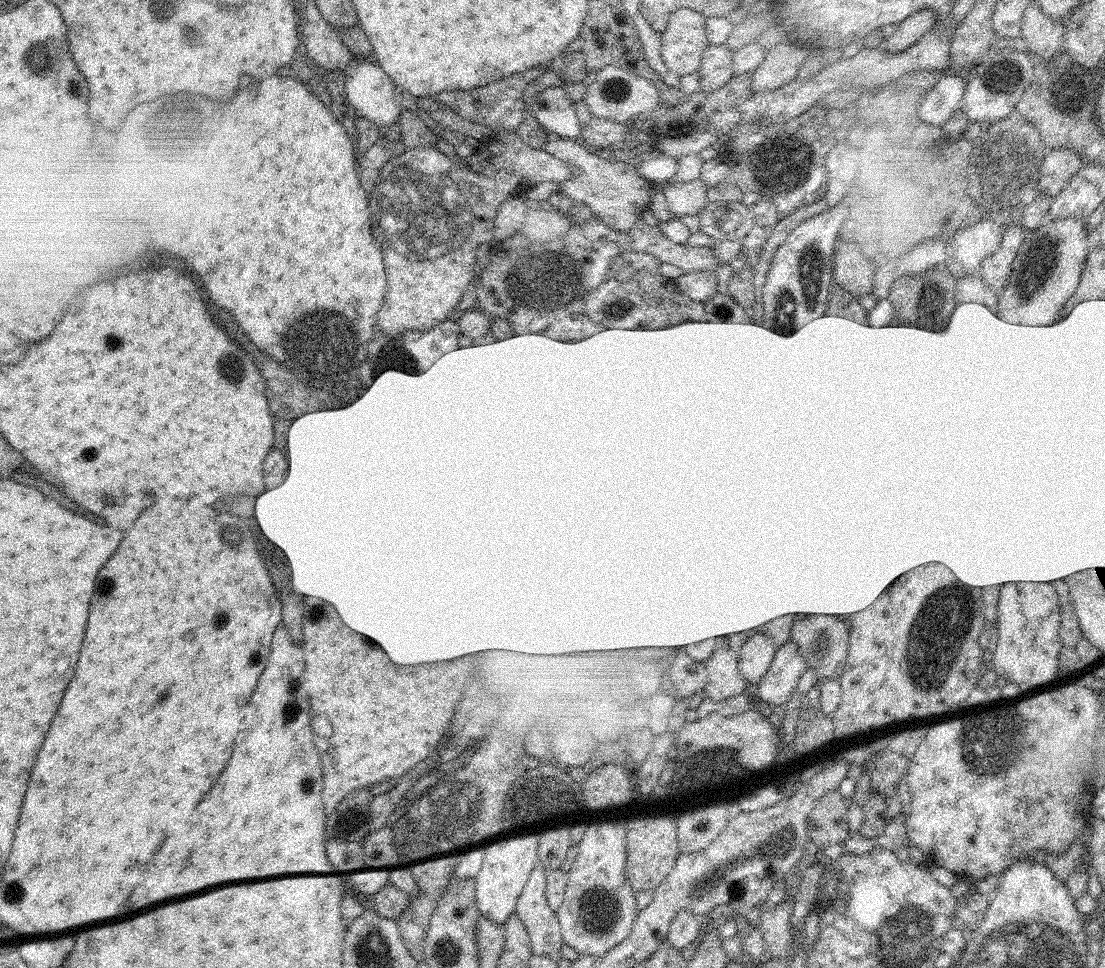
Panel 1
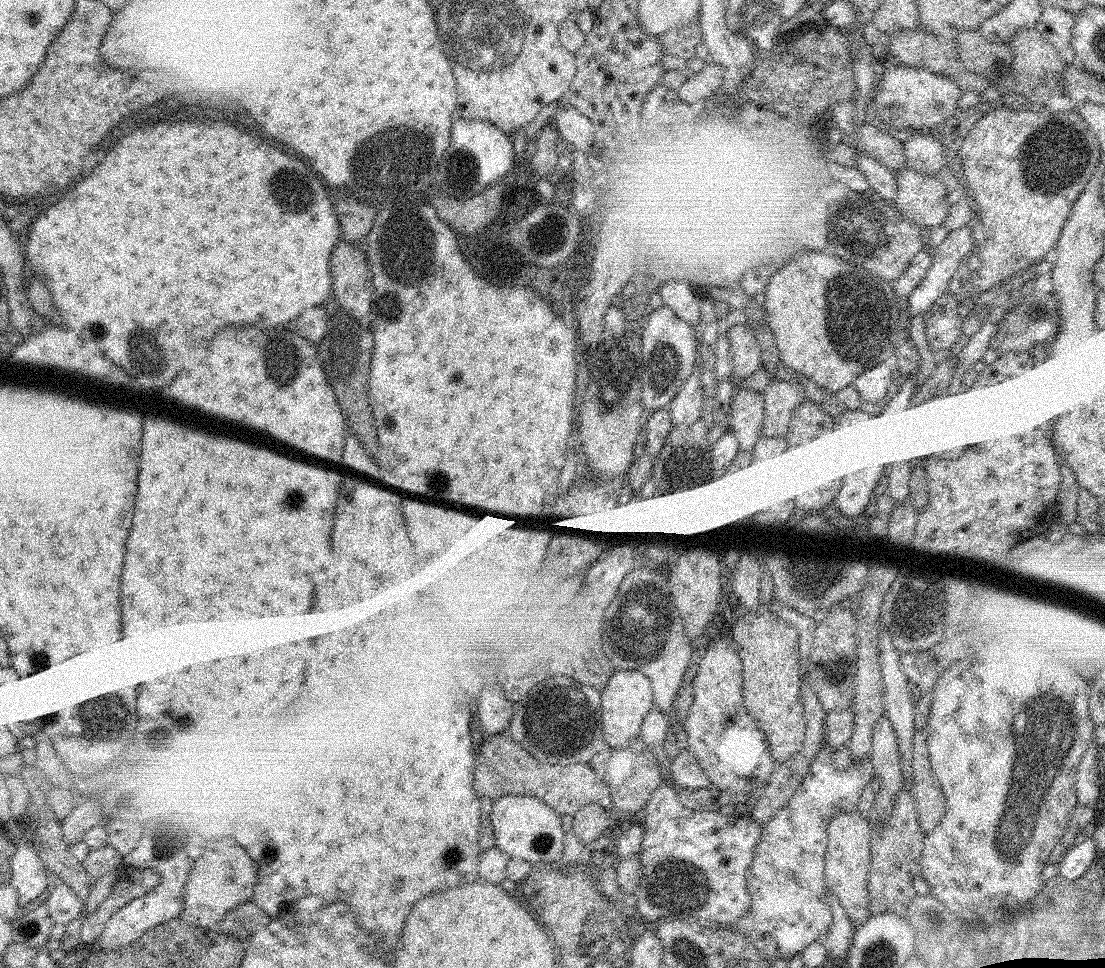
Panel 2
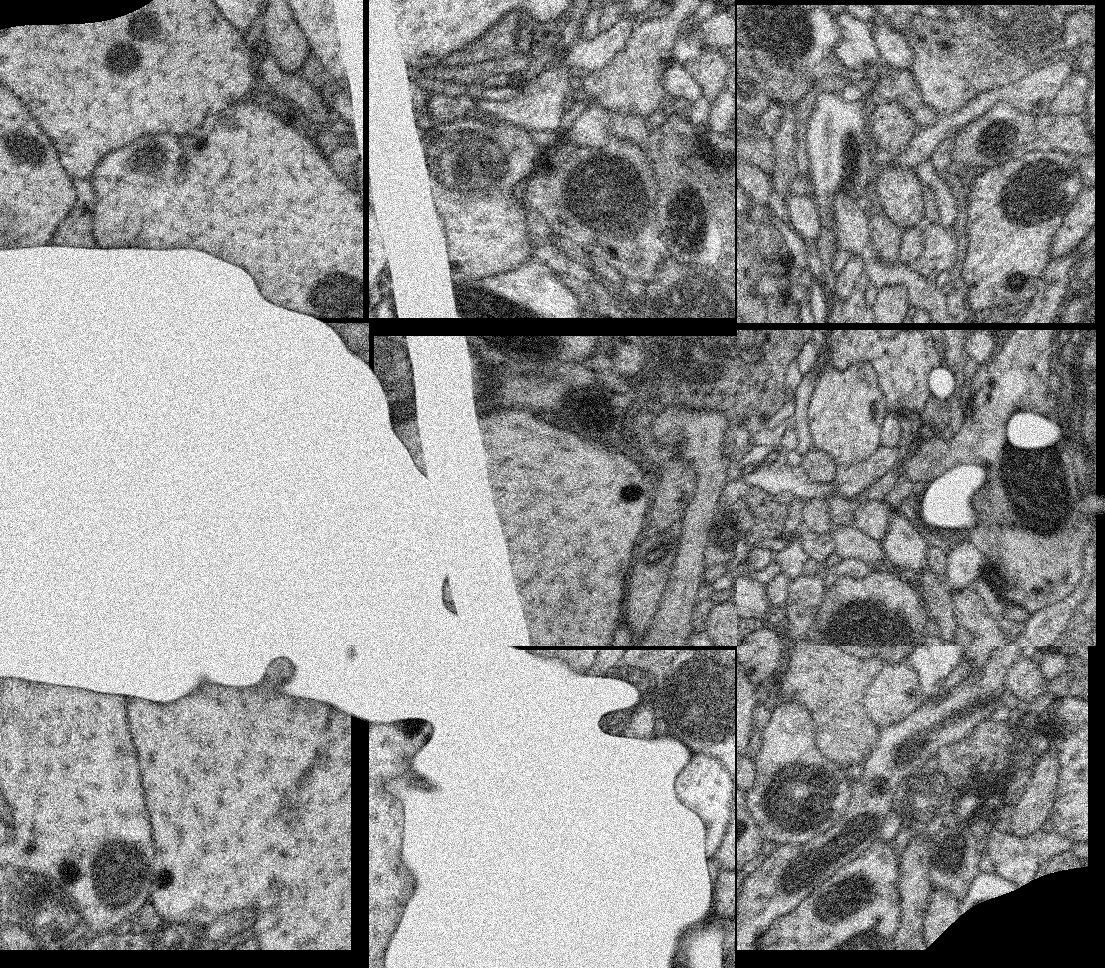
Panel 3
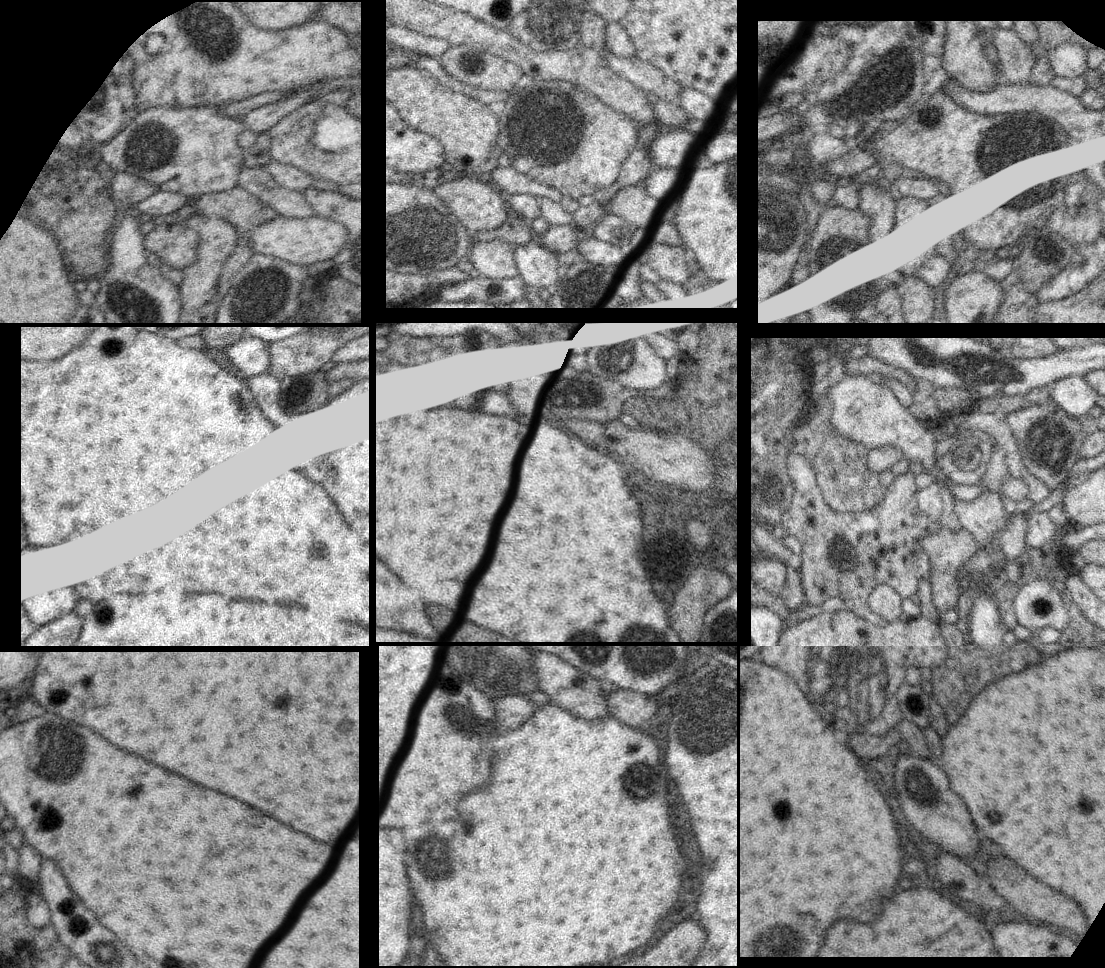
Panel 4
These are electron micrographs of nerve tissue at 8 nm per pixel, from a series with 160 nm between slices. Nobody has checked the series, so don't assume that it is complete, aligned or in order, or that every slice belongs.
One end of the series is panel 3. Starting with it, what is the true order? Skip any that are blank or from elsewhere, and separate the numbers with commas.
3, 1, 4, 2

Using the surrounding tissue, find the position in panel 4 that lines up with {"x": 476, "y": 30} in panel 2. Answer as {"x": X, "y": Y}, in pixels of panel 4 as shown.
{"x": 849, "y": 687}

